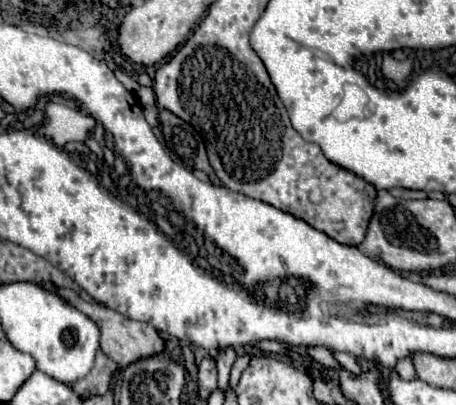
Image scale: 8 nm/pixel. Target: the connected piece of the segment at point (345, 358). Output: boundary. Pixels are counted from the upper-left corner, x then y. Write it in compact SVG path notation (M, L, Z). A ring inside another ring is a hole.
M333 353L335 355L335 359L340 362L340 365L344 368L349 370L350 372L354 373L354 375L359 375L362 371L360 366L358 365L356 359L347 354L347 353Z

